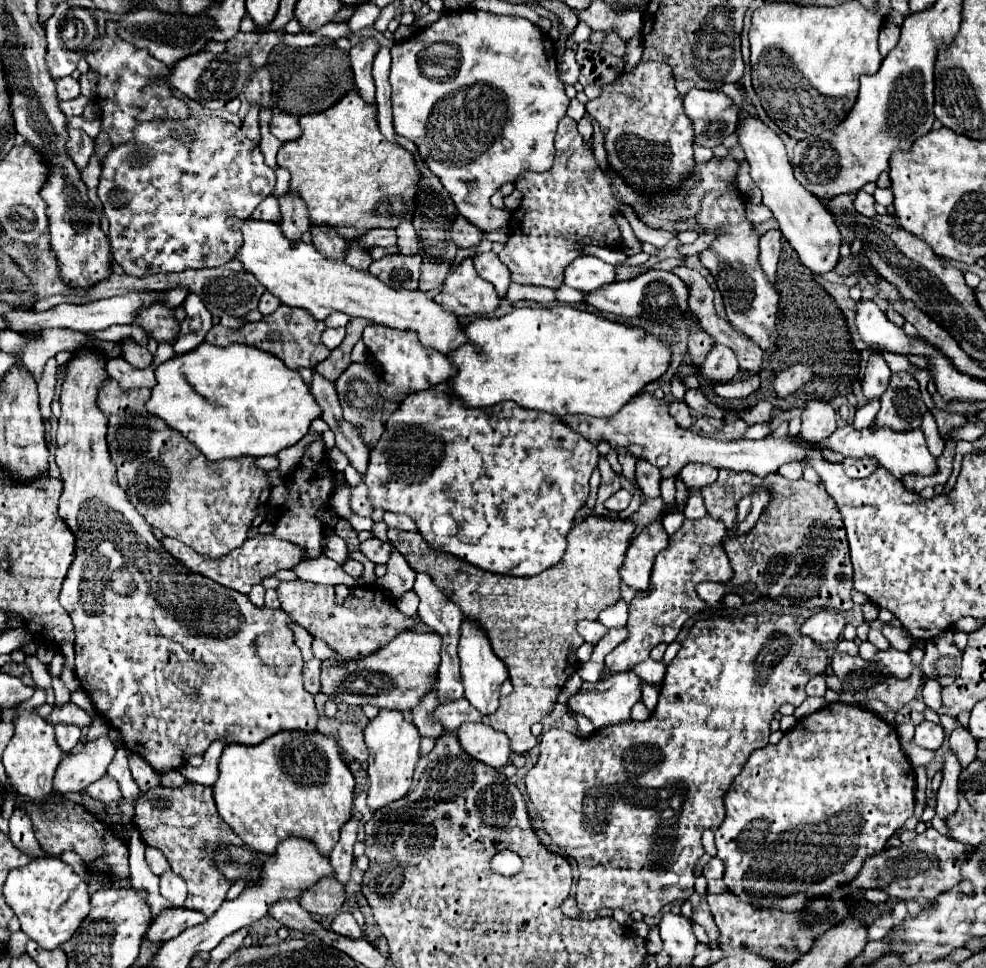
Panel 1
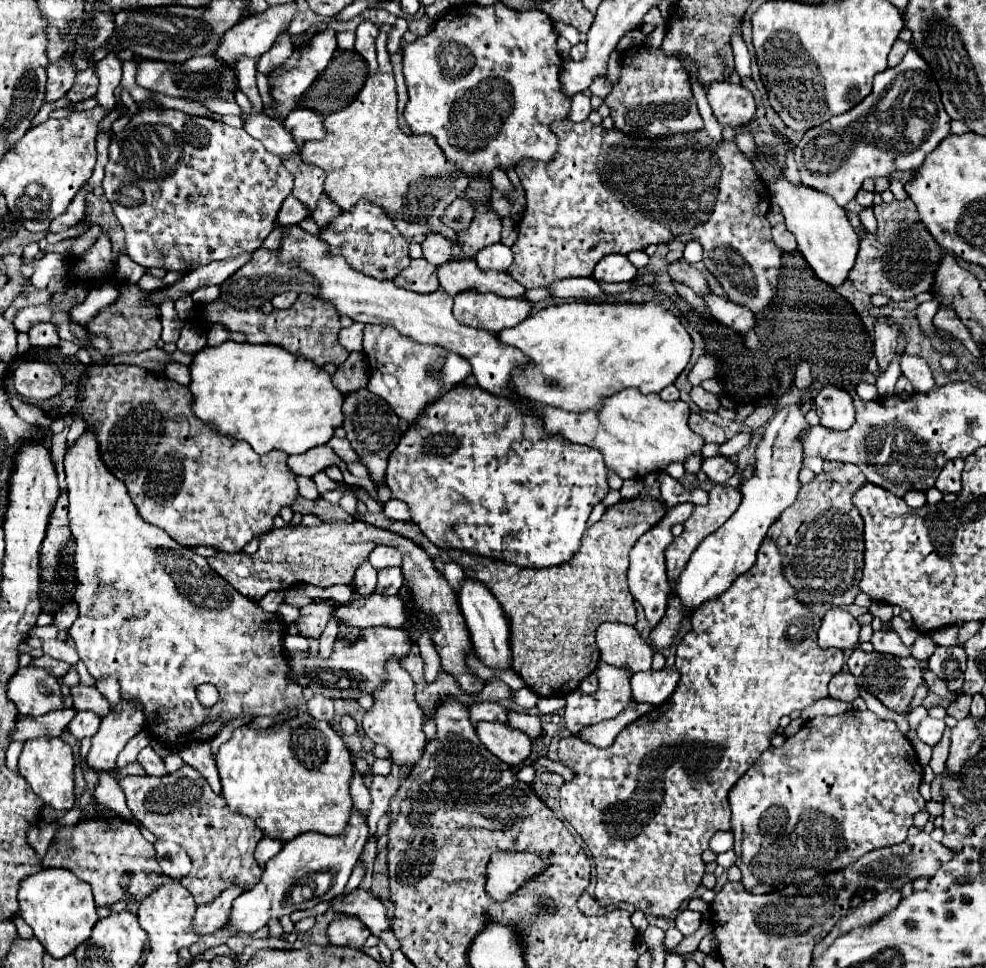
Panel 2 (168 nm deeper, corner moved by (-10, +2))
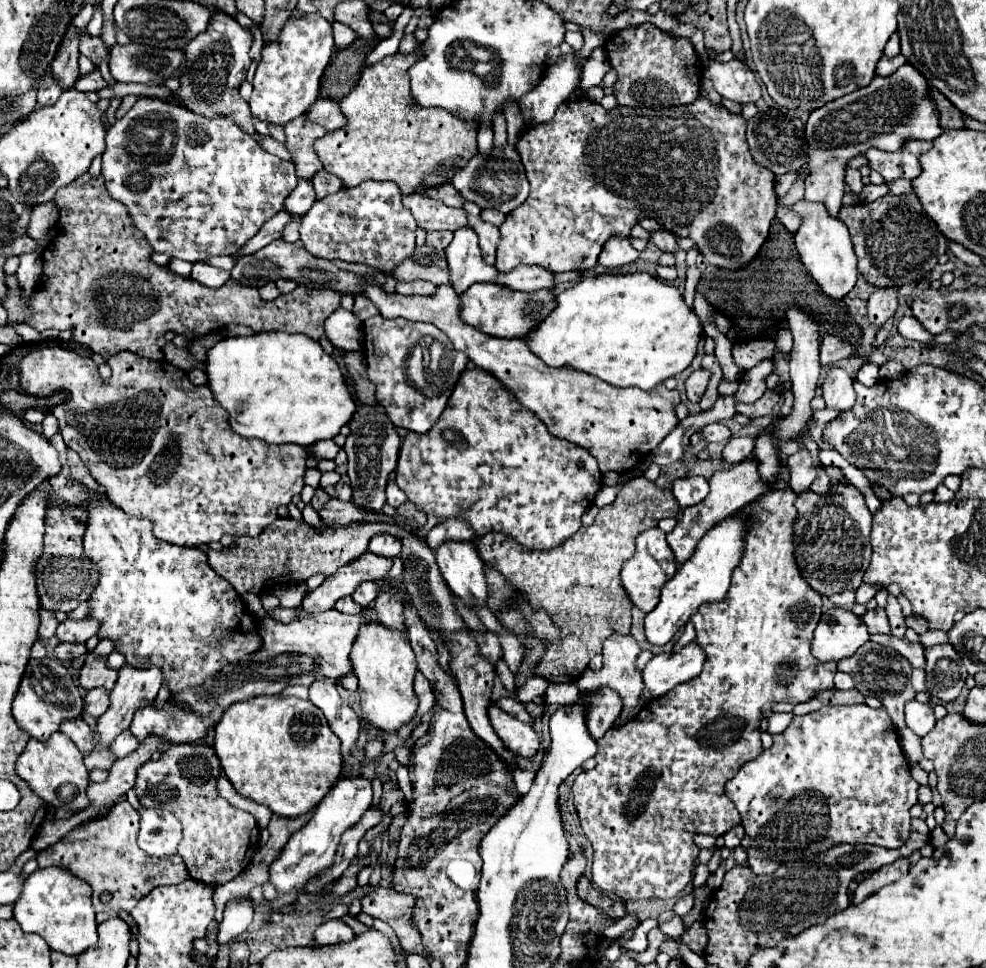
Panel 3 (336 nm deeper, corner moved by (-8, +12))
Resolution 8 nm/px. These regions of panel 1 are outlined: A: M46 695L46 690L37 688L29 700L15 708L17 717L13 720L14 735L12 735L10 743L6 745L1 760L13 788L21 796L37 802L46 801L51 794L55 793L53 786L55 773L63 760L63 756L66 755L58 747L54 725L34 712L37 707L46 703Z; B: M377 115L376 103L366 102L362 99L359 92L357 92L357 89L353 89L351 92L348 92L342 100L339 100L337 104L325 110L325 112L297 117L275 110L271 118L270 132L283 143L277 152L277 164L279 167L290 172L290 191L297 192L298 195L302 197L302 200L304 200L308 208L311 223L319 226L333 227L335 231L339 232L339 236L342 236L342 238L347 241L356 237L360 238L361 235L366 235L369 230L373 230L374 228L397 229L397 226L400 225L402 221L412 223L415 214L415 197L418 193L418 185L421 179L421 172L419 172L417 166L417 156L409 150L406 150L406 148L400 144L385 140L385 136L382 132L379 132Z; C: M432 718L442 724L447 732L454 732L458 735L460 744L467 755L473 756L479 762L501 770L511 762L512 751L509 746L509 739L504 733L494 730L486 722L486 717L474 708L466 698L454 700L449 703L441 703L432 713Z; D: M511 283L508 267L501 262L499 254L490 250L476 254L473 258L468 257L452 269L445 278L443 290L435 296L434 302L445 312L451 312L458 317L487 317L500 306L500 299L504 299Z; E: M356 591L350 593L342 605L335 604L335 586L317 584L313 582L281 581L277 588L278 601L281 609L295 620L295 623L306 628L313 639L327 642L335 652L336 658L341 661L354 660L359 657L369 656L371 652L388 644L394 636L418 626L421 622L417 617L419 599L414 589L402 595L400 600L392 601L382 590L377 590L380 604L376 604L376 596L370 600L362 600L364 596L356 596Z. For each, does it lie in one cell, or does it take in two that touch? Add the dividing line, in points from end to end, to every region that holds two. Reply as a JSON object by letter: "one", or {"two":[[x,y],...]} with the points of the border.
{"A":"one","B":{"two":[[299,117],[298,122],[302,131],[301,135],[283,143]]},"C":{"two":[[485,722],[465,722],[455,733]]},"D":{"two":[[472,258],[475,271],[493,287],[500,298]]},"E":{"two":[[394,602],[395,606],[404,614],[416,617]]}}

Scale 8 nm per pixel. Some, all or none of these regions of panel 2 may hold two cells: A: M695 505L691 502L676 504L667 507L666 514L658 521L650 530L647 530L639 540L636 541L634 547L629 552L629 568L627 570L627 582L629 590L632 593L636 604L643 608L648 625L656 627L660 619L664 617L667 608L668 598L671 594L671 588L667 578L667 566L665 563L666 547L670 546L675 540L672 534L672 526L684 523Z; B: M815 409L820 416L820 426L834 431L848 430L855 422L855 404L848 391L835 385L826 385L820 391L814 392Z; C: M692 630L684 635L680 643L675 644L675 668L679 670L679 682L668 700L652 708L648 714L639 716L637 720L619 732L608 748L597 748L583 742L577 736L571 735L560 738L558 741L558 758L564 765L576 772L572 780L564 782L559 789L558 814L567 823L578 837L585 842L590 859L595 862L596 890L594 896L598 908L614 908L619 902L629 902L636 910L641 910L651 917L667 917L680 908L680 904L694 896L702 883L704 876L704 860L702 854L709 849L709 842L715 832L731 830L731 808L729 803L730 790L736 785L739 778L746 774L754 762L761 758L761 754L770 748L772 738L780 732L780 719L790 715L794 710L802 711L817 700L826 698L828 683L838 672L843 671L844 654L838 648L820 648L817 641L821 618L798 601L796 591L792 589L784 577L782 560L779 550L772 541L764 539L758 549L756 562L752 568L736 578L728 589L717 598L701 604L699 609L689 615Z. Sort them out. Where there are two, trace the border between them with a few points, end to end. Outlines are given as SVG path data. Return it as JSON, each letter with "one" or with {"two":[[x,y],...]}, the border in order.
{"A":"one","B":"one","C":"one"}

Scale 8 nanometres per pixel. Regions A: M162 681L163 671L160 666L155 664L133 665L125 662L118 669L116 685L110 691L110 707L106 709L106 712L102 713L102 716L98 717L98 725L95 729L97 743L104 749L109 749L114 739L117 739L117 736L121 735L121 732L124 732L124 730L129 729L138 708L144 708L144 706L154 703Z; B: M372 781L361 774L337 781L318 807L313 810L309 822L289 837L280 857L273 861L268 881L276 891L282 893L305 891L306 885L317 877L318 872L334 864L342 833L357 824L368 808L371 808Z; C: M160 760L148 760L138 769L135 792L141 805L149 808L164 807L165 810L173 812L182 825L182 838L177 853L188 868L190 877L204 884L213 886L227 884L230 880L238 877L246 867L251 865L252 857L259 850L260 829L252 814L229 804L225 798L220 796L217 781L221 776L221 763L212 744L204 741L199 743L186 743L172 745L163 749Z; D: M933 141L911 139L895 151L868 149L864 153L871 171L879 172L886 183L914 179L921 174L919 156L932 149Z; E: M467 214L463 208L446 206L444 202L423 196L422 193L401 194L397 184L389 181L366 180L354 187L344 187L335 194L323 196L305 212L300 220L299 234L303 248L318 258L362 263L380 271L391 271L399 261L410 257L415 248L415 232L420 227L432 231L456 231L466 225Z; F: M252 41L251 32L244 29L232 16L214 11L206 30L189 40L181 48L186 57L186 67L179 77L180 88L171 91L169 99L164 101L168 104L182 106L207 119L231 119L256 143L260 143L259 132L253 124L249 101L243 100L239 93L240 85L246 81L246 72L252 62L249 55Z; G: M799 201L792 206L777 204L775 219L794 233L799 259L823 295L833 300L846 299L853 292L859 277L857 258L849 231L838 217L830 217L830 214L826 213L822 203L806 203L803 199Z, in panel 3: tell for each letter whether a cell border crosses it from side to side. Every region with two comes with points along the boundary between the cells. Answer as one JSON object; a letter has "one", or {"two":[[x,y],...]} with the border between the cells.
{"A":"one","B":"one","C":"one","D":"one","E":{"two":[[403,195],[402,202],[413,215],[417,226]]},"F":"one","G":{"two":[[791,206],[802,218],[800,225],[794,233]]}}

